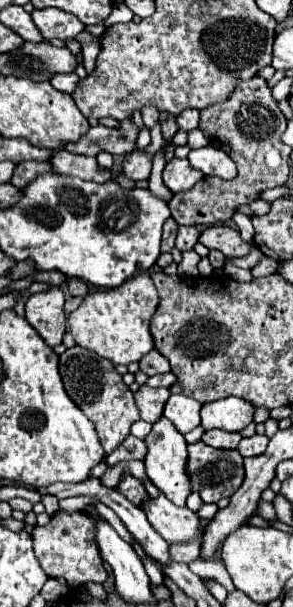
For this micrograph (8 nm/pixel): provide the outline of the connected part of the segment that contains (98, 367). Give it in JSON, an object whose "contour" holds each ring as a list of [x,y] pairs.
{"contour":[[[72,346],[60,354],[60,376],[68,396],[94,422],[106,454],[116,450],[118,444],[130,434],[132,422],[138,420],[138,408],[134,404],[134,394],[114,370],[112,362],[90,350],[84,350],[82,346]]]}

